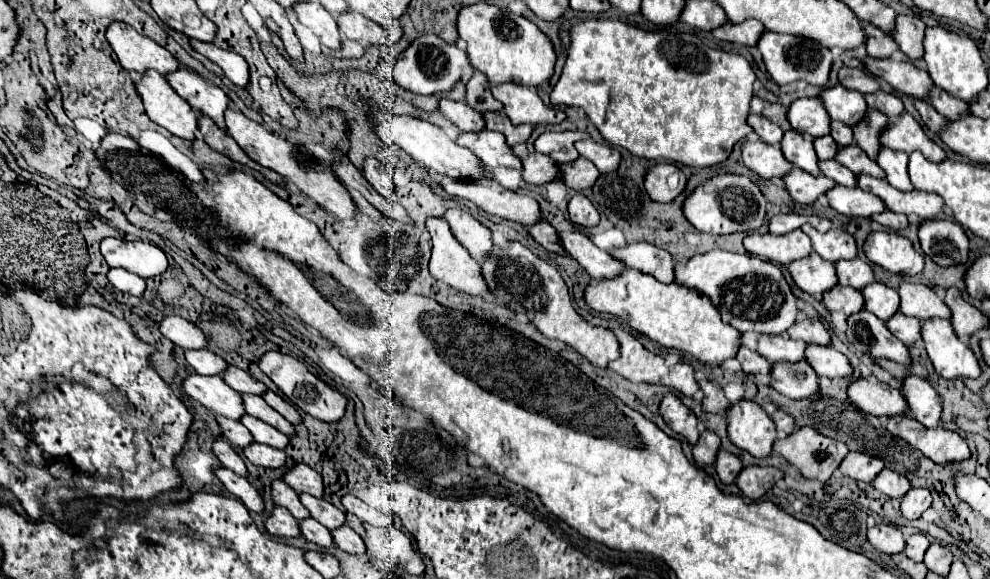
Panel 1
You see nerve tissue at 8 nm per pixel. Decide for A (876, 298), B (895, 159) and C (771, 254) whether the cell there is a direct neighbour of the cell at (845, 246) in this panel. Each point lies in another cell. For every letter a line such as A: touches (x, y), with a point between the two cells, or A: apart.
A: apart
B: apart
C: touches (807, 236)

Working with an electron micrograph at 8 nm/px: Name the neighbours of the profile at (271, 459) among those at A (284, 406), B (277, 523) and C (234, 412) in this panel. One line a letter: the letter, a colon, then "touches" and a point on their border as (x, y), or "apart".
A: apart
B: apart
C: apart

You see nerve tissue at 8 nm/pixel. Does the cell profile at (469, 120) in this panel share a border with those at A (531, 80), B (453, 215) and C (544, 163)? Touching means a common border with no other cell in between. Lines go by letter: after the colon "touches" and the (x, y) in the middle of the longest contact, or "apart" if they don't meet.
A: apart
B: apart
C: apart

